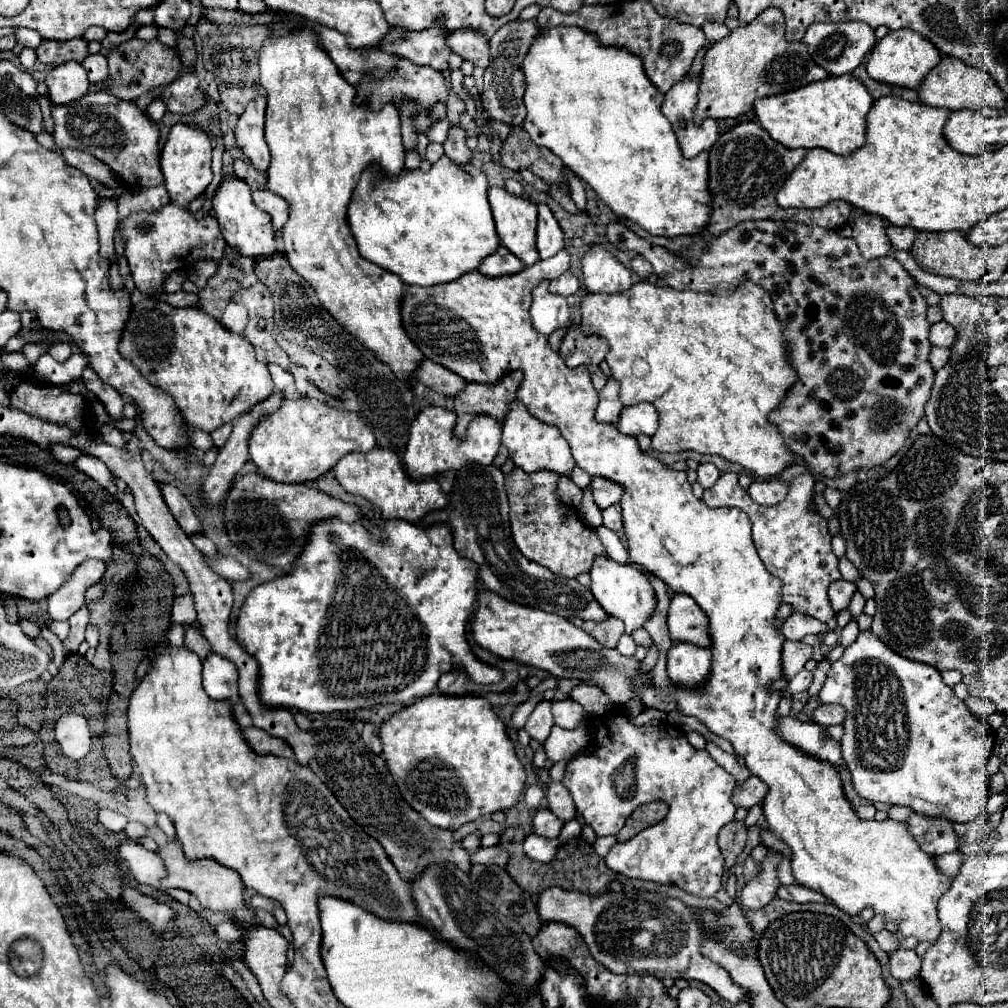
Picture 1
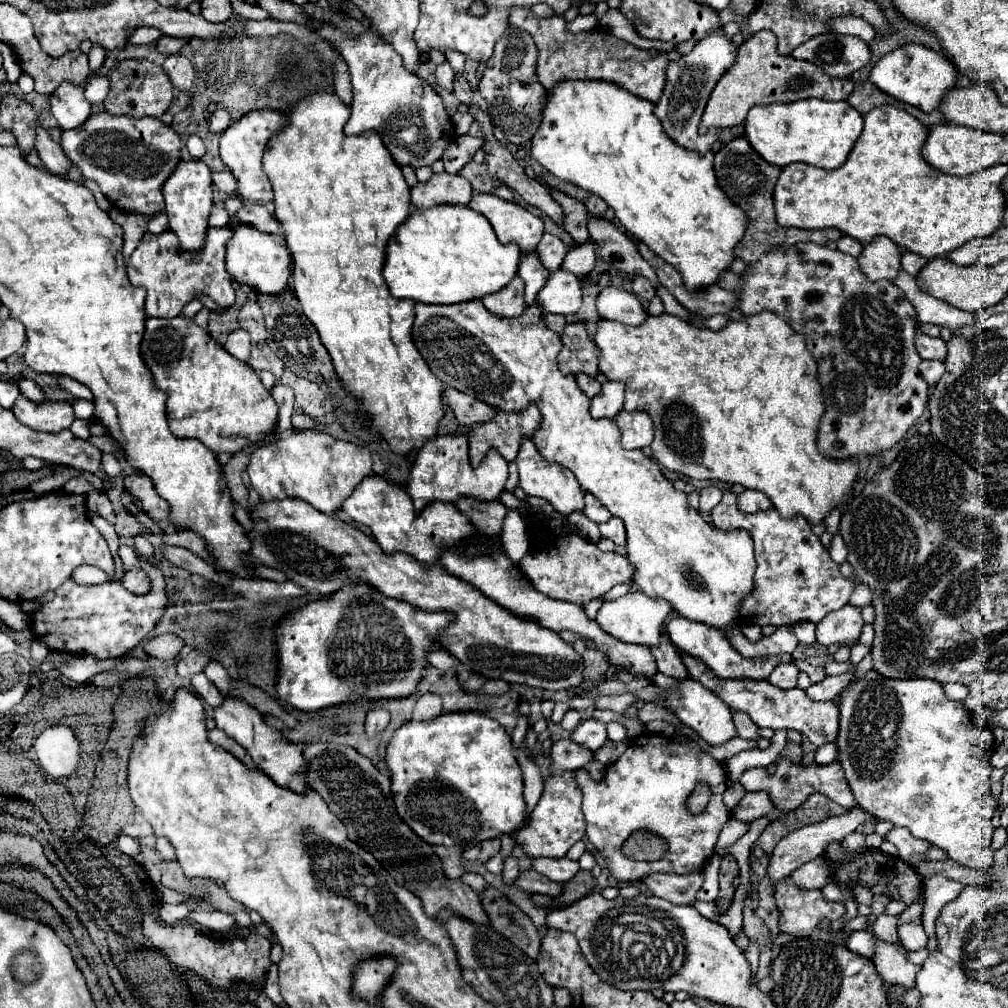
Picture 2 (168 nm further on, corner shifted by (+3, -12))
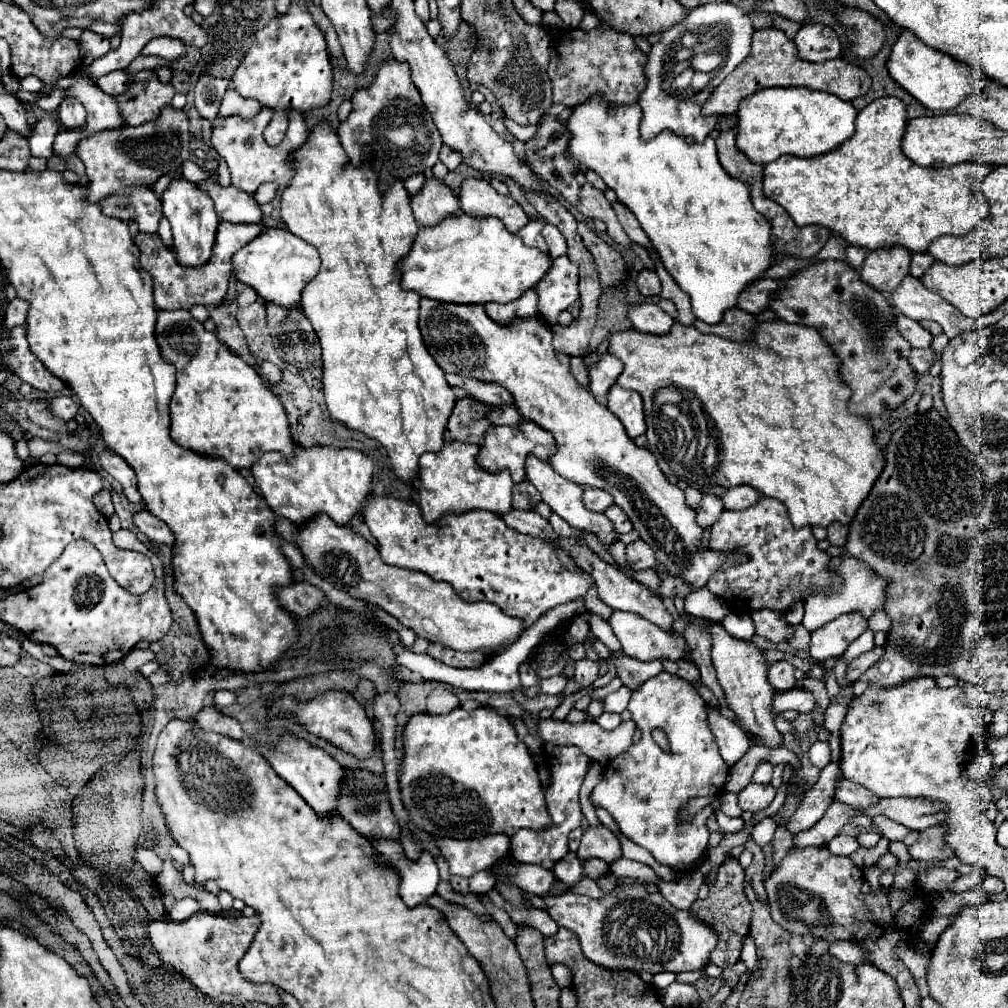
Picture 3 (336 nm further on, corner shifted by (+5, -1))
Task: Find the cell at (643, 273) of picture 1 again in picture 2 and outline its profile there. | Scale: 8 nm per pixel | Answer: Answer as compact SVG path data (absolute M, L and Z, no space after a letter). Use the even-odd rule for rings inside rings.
M634 277L634 281L632 281L632 291L640 297L640 299L646 299L646 301L650 301L654 295L656 295L656 289L650 285L650 281L648 279L644 279L644 277Z

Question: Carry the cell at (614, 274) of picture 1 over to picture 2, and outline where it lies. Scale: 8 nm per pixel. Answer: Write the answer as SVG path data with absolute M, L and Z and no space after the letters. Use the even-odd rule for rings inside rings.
M604 287L596 297L596 309L600 317L628 325L642 323L646 319L638 297L618 287Z

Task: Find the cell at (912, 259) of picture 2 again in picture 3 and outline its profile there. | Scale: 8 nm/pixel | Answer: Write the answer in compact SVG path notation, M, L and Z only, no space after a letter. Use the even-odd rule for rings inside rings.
M912 254L912 266L910 266L910 274L914 276L914 278L920 278L932 264L934 264L936 260L930 256L930 254Z

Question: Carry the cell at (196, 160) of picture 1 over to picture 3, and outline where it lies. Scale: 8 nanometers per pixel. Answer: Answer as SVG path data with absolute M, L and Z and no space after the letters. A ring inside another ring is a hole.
M176 178L162 194L162 206L164 206L164 216L170 220L170 226L172 226L174 252L176 252L178 264L186 268L204 266L210 260L212 246L216 242L216 228L220 222L214 212L214 204L210 196L206 196L206 192L196 188L196 184L184 178Z

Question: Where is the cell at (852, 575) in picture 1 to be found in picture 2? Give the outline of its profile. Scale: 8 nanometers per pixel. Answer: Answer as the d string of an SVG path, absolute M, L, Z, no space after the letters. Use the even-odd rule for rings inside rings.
M858 583L856 587L854 587L854 593L850 595L850 605L856 605L856 607L864 607L864 605L868 605L870 603L870 591L868 591L868 587L864 585L864 583Z

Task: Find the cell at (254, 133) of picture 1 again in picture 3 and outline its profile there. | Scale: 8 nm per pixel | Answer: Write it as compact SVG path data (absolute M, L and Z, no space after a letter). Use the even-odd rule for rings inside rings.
M262 108L252 120L242 120L238 116L230 116L230 118L216 118L212 122L212 148L218 152L218 156L228 164L230 174L232 174L232 186L242 188L244 192L248 192L250 196L258 190L260 184L264 182L274 182L278 186L288 186L288 182L292 180L292 166L290 166L290 156L302 148L302 144L308 138L308 130L306 130L306 122L304 122L304 114L302 112L290 112L290 126L288 132L284 136L284 140L278 146L268 146L262 138L264 128L268 126L270 118L274 112L270 112L270 108Z

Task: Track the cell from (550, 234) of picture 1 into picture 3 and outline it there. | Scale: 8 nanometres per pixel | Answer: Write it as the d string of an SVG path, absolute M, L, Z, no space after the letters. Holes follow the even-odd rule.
M546 224L546 226L542 228L542 236L544 236L546 244L548 244L548 252L550 252L552 258L558 258L558 256L566 254L566 240L564 240L564 236L558 232L558 228L554 228L552 224Z

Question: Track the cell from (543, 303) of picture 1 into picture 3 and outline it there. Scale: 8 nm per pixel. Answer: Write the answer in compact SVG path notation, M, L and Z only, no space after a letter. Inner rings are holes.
M528 220L528 224L518 230L518 236L522 238L522 242L526 246L542 248L542 252L546 252L546 242L542 240L542 234L540 234L542 228L544 228L544 222L542 220Z

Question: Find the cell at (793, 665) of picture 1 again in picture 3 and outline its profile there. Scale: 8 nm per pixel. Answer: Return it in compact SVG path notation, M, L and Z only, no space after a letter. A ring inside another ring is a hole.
M776 662L768 668L768 682L778 690L778 692L784 692L784 690L790 690L796 682L794 678L794 666L790 662Z

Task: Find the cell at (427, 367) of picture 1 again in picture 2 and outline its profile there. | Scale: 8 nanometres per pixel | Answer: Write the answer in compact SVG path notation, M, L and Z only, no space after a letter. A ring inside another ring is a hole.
M444 389L444 401L452 409L456 421L460 425L470 427L472 423L484 423L484 419L490 419L494 415L494 407L488 407L488 403L478 401L476 397L464 395L456 389Z

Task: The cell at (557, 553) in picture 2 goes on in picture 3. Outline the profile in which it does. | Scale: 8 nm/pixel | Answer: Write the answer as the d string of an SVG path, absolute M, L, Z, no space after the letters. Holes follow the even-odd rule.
M636 540L636 542L628 544L626 546L626 556L628 556L630 568L634 568L634 570L648 570L648 568L656 566L654 550L642 540Z

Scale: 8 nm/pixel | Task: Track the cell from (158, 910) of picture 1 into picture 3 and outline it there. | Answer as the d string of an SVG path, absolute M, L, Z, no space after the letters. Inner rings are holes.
M198 912L184 922L150 922L150 940L154 950L160 954L160 960L166 960L166 966L174 968L178 974L188 978L202 994L232 1006L246 1006L248 1002L262 1002L266 1006L280 1006L282 998L278 988L270 984L250 984L238 974L238 962L248 950L254 934L260 928L260 918L224 918L206 912Z

